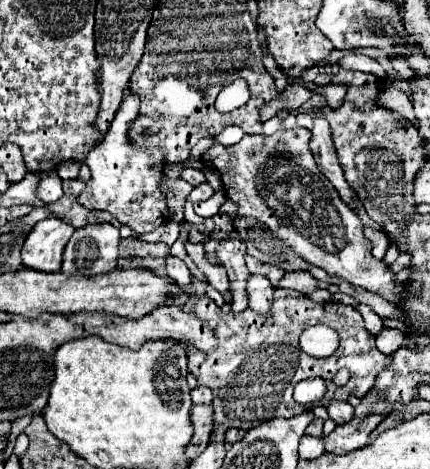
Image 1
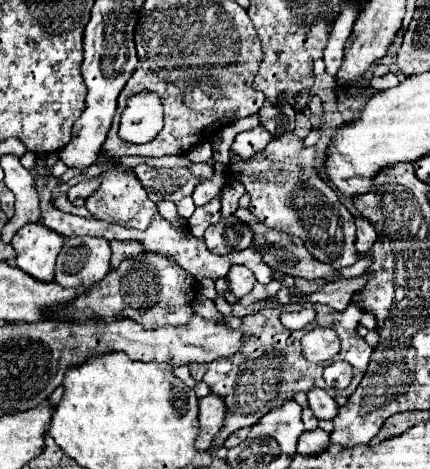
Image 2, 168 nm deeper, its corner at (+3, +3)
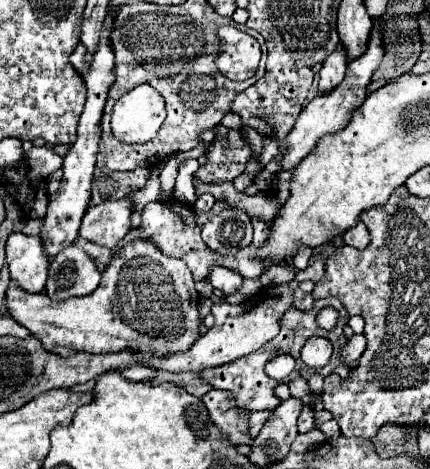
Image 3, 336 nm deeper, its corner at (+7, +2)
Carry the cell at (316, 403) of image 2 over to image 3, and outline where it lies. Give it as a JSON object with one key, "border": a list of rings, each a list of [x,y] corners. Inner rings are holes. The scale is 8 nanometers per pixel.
{"border":[[[298,377],[298,379],[290,381],[290,391],[292,391],[292,397],[302,399],[304,405],[310,405],[310,401],[312,401],[312,391],[310,391],[310,385],[308,385],[306,379]]]}

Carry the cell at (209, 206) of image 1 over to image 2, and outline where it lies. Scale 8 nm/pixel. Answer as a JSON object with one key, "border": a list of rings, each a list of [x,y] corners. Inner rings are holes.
{"border":[[[220,198],[210,200],[210,204],[200,206],[194,210],[194,214],[188,218],[188,228],[196,238],[202,238],[206,228],[216,224],[220,220]]]}

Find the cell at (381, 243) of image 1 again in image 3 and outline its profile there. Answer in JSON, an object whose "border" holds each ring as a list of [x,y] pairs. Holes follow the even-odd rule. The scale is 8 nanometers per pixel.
{"border":[[[358,221],[352,229],[348,229],[344,235],[342,235],[344,243],[350,245],[350,247],[356,247],[356,249],[366,249],[368,243],[370,243],[370,233],[366,229],[366,225],[362,221]]]}

